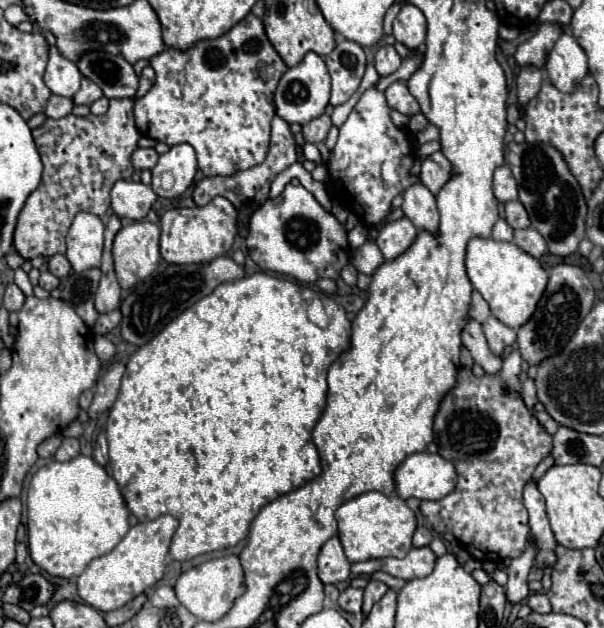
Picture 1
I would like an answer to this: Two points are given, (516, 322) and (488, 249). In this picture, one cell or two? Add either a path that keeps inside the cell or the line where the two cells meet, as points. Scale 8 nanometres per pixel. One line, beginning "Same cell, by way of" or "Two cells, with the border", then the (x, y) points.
Same cell, by way of (518, 308), (521, 287)

